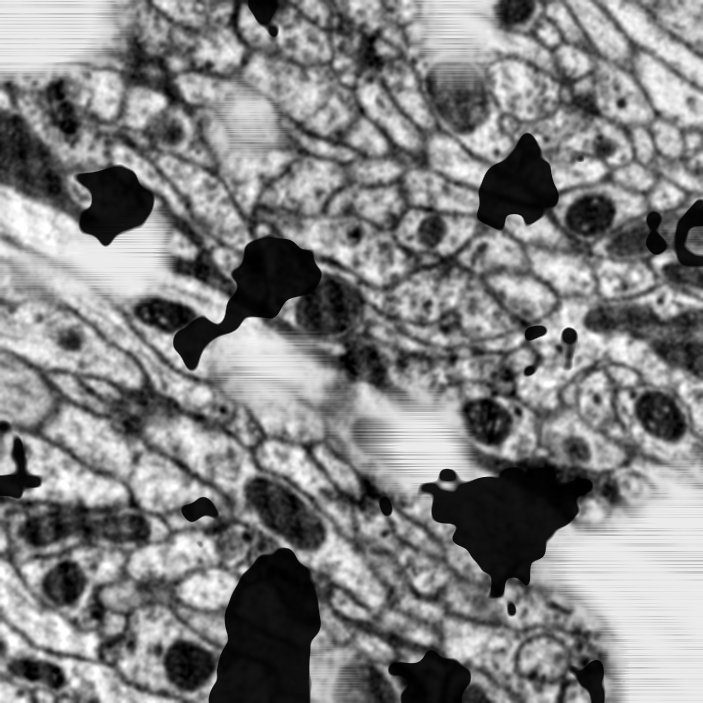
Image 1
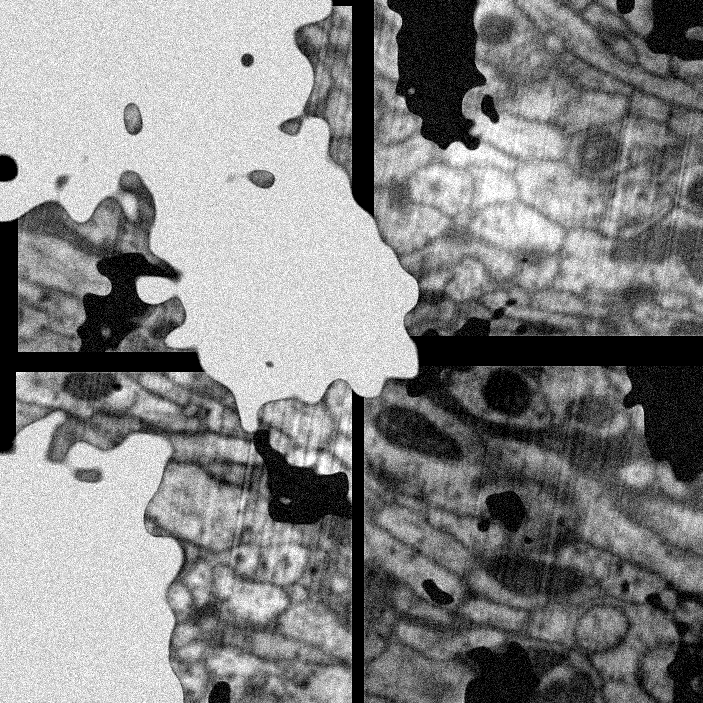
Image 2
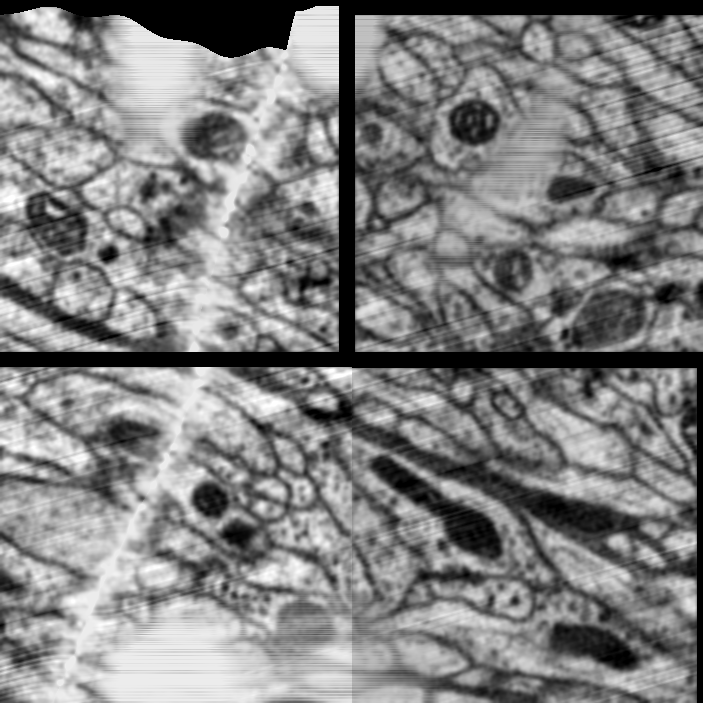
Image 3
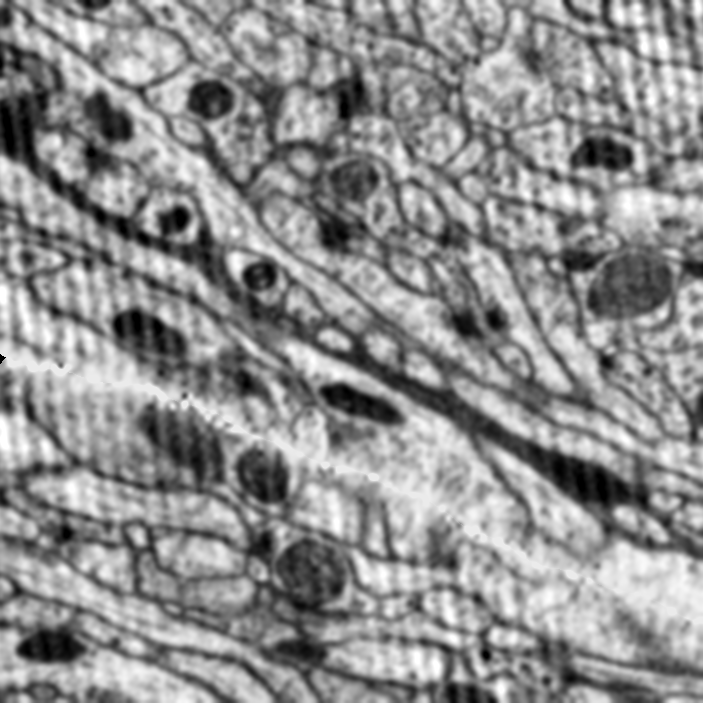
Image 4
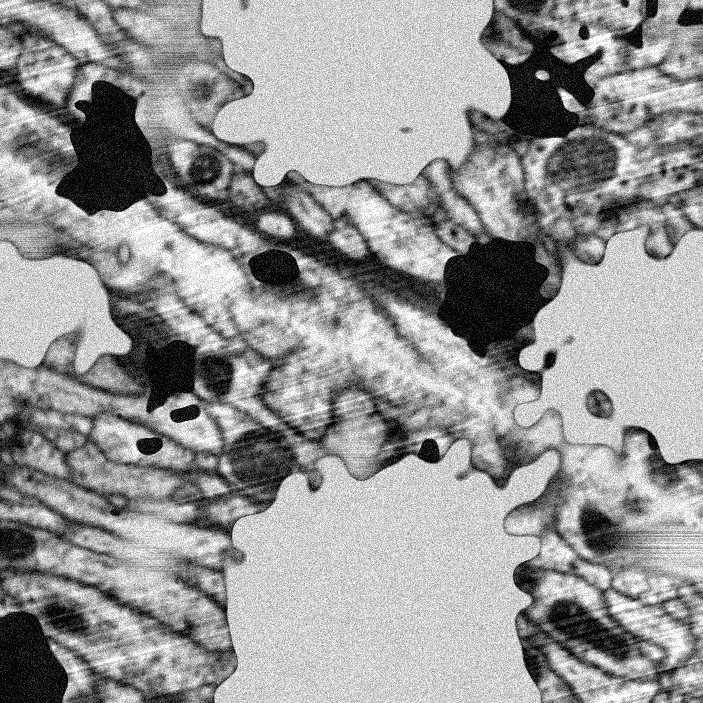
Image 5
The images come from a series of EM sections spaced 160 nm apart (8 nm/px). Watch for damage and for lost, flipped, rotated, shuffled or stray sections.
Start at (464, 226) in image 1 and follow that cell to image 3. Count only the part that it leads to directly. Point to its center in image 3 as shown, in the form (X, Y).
(415, 269)

